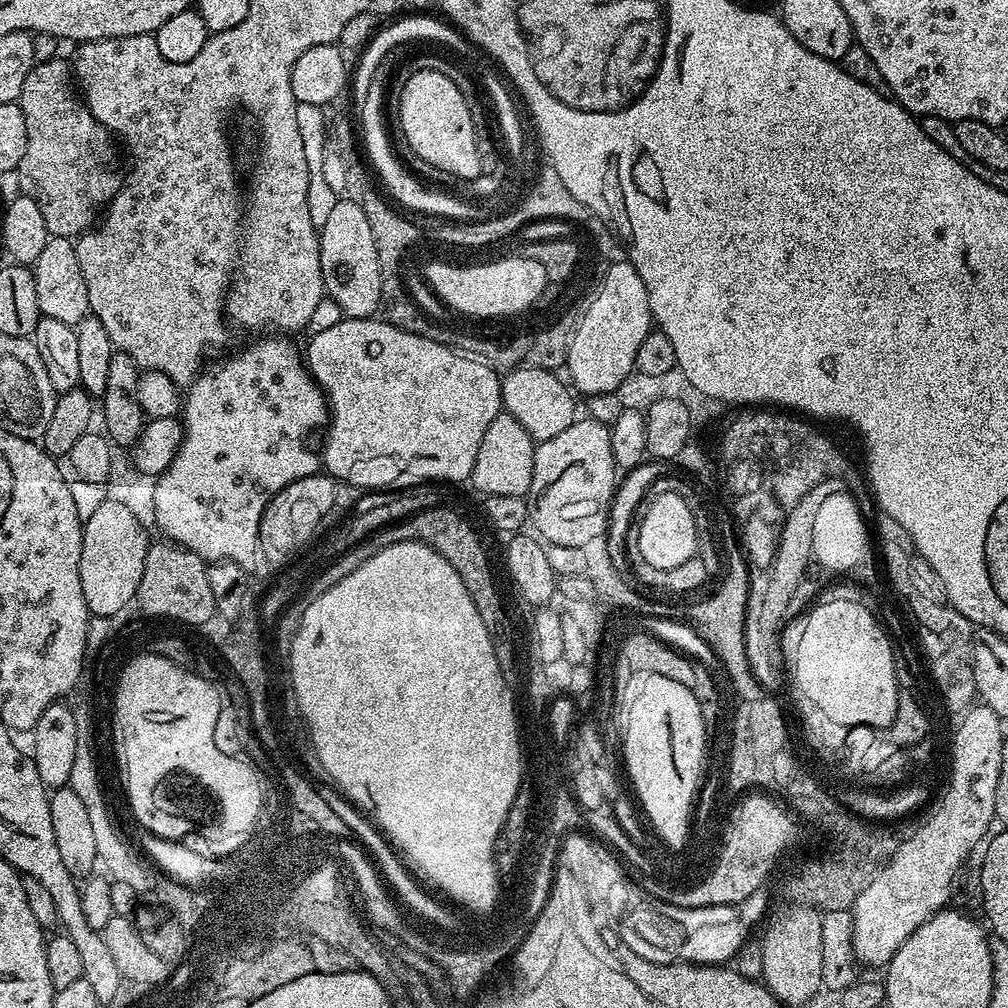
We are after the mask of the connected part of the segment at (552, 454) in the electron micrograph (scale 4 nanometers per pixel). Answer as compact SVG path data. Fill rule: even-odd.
M577 418L562 434L537 443L534 478L530 478L526 497L531 527L536 527L549 545L591 546L608 531L608 511L617 487L618 469L610 450L609 425Z

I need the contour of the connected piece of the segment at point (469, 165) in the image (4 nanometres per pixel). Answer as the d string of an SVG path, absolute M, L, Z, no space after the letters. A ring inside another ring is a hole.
M434 70L414 74L400 94L399 112L401 129L420 158L436 166L445 177L457 176L466 182L481 179L482 161L476 145L474 118L470 118L470 106L466 106L466 98L462 98L450 78Z

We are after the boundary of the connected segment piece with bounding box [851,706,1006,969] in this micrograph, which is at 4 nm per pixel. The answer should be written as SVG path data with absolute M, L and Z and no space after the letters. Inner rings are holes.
M973 706L959 717L956 733L952 736L952 773L948 776L948 789L944 792L944 797L940 800L940 805L936 808L936 813L921 826L920 829L913 831L904 844L892 854L889 864L881 870L881 873L874 878L874 882L870 882L870 886L858 895L857 900L851 908L852 914L852 951L861 965L869 964L872 968L883 969L894 958L894 954L902 946L902 942L906 942L906 938L910 938L910 934L914 934L914 930L918 930L918 926L922 926L936 912L942 912L949 907L952 896L952 883L956 880L956 875L960 872L960 863L975 850L981 847L982 841L989 835L988 827L994 824L996 815L994 814L994 793L998 790L998 766L1002 764L1002 742L1005 740L1005 733L1000 733L1002 721L1000 717L994 714L994 710L983 706Z

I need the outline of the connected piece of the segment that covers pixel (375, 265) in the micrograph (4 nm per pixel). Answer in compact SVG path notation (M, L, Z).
M345 196L336 200L333 209L330 210L330 217L326 218L320 229L320 265L325 293L329 299L335 301L341 313L349 319L369 319L381 307L379 262L374 256L374 244L370 234L370 225L364 211L358 210L355 203Z

